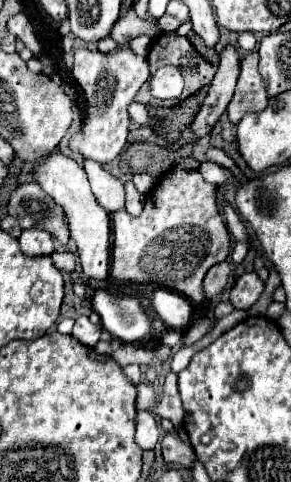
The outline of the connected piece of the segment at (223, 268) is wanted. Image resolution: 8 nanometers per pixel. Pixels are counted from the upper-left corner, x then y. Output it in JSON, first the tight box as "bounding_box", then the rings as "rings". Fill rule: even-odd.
{"bounding_box":[204,262,230,298],"rings":[[[220,262],[218,266],[210,268],[206,278],[204,278],[204,290],[206,290],[206,298],[212,298],[216,294],[220,294],[228,282],[230,276],[230,264],[228,262]]]}

